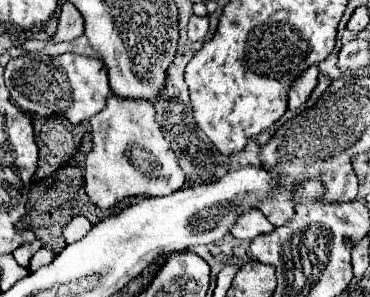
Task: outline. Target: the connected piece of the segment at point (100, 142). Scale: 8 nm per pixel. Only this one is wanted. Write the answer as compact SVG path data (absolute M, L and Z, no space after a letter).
M114 93L108 97L108 105L104 111L94 115L90 119L92 123L92 151L86 155L86 195L90 201L100 209L110 209L122 199L128 197L156 197L156 195L170 195L178 189L182 189L186 177L184 171L178 165L178 159L170 147L170 143L164 139L156 119L154 119L154 107L150 101L128 101L118 99Z

